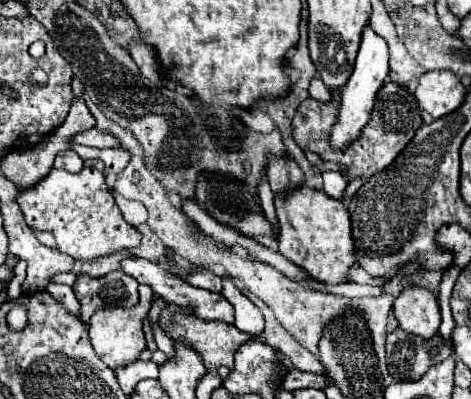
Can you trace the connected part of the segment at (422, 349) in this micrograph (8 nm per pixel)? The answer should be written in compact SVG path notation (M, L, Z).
M396 328L394 332L388 334L386 338L386 364L388 364L388 372L400 382L400 380L420 380L420 376L424 376L424 372L436 364L446 360L448 356L452 356L452 344L446 344L440 334L434 336L432 340L422 340L416 334L408 334L400 328Z

